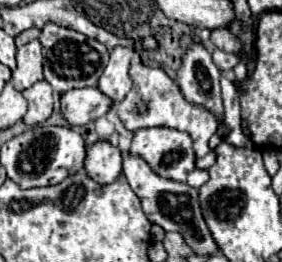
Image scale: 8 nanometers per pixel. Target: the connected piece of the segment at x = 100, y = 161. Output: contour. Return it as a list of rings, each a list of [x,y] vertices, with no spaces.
[[[95,142],[87,148],[85,172],[99,184],[111,184],[121,174],[121,152],[109,142]]]

